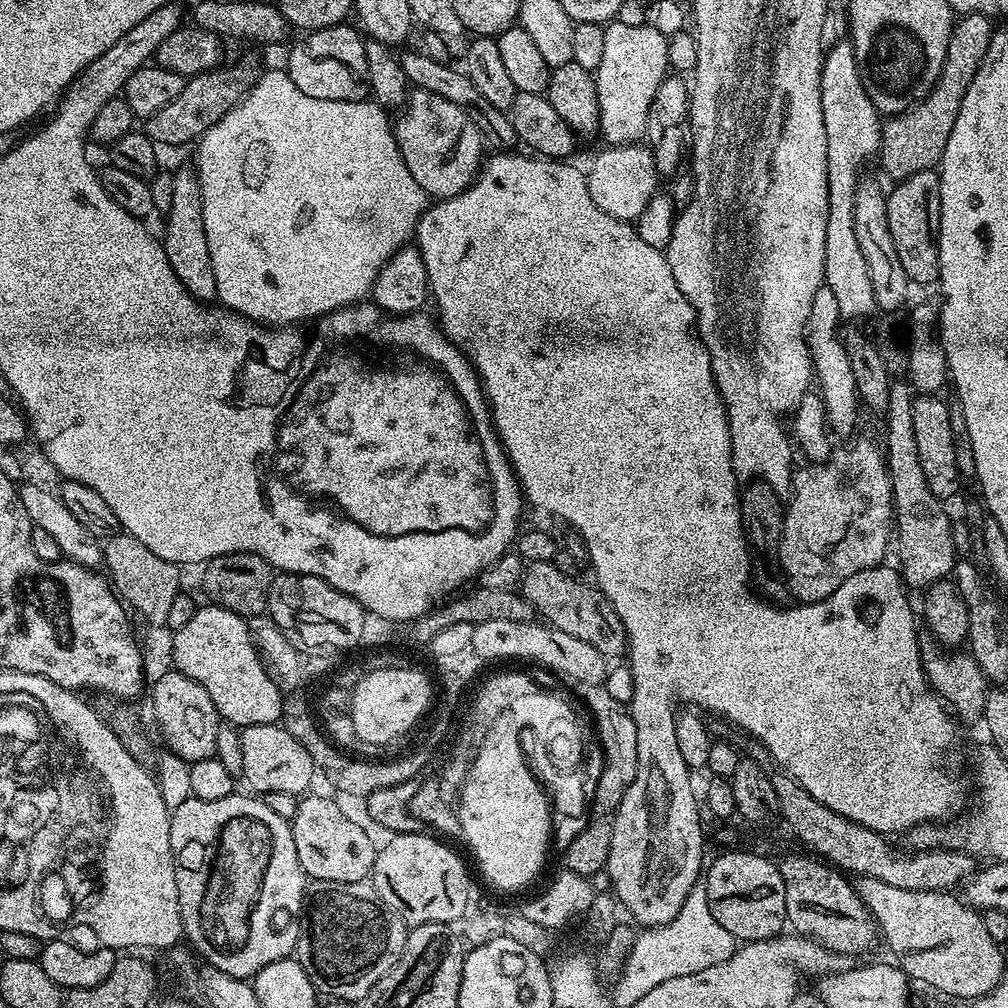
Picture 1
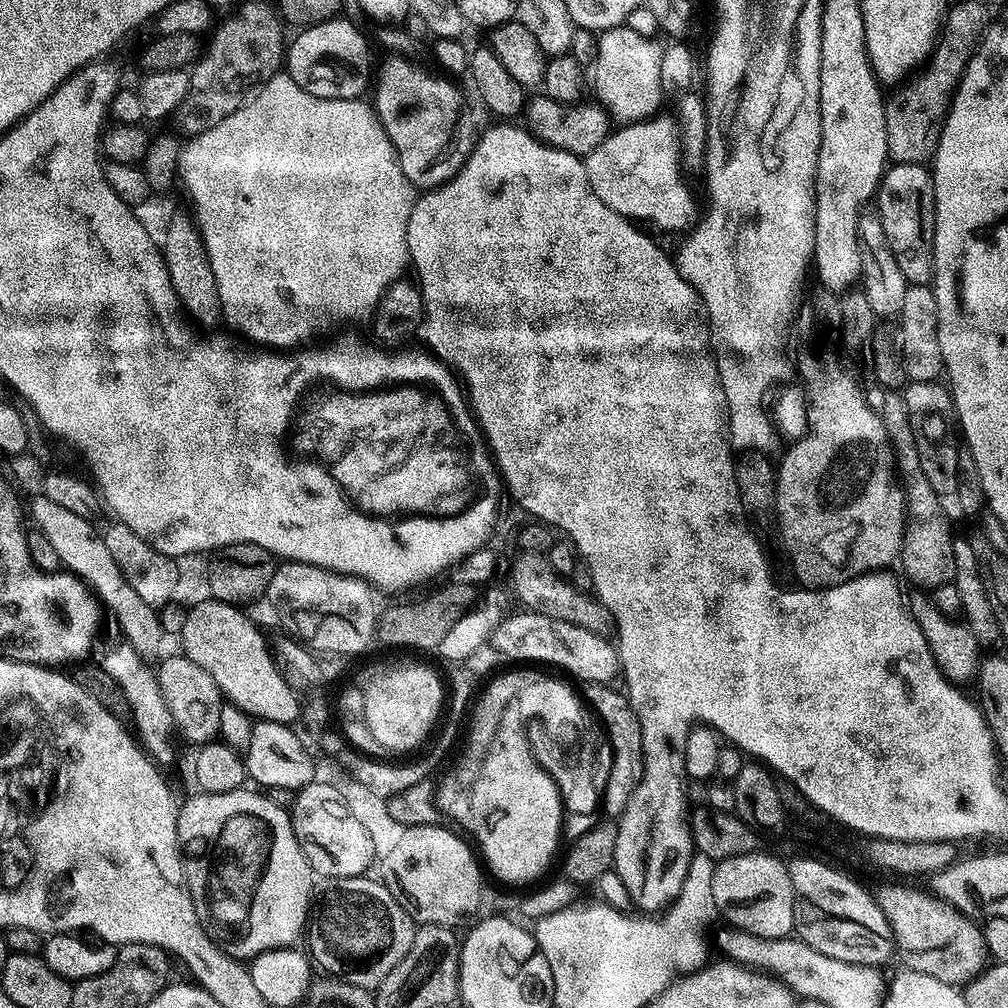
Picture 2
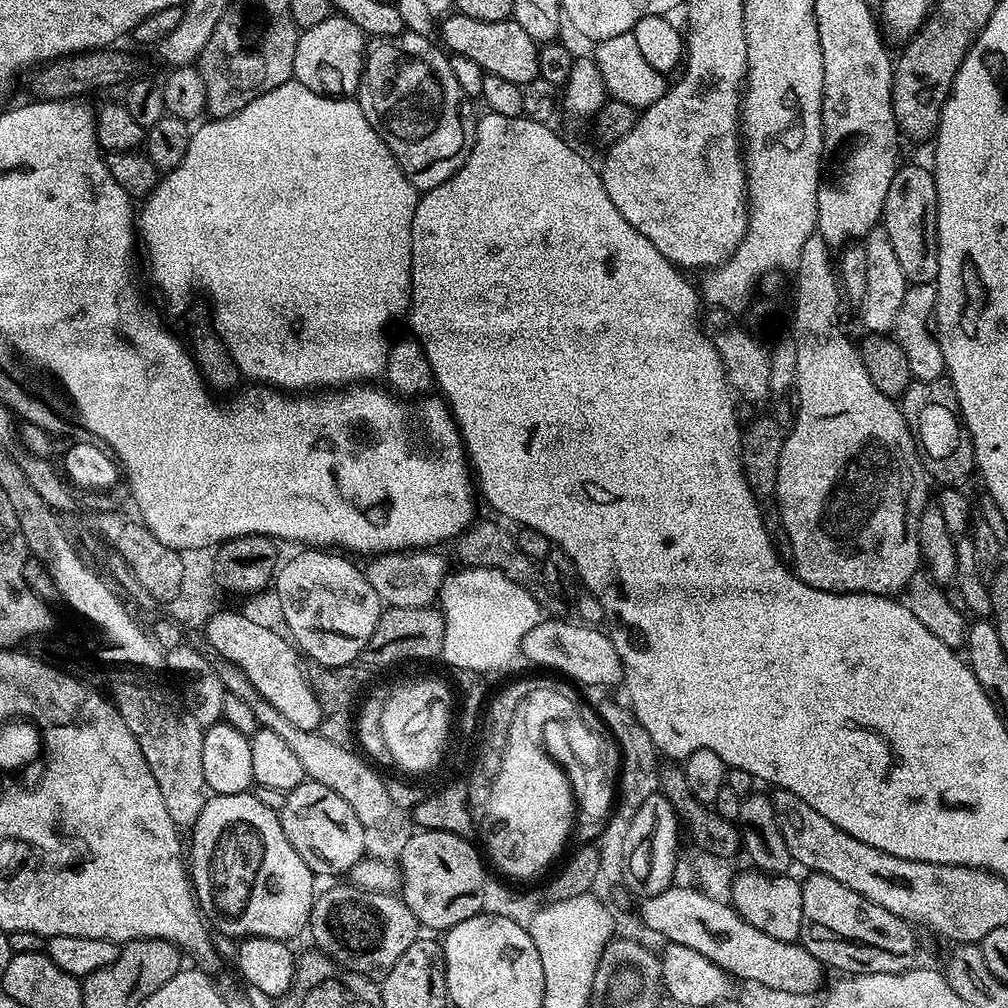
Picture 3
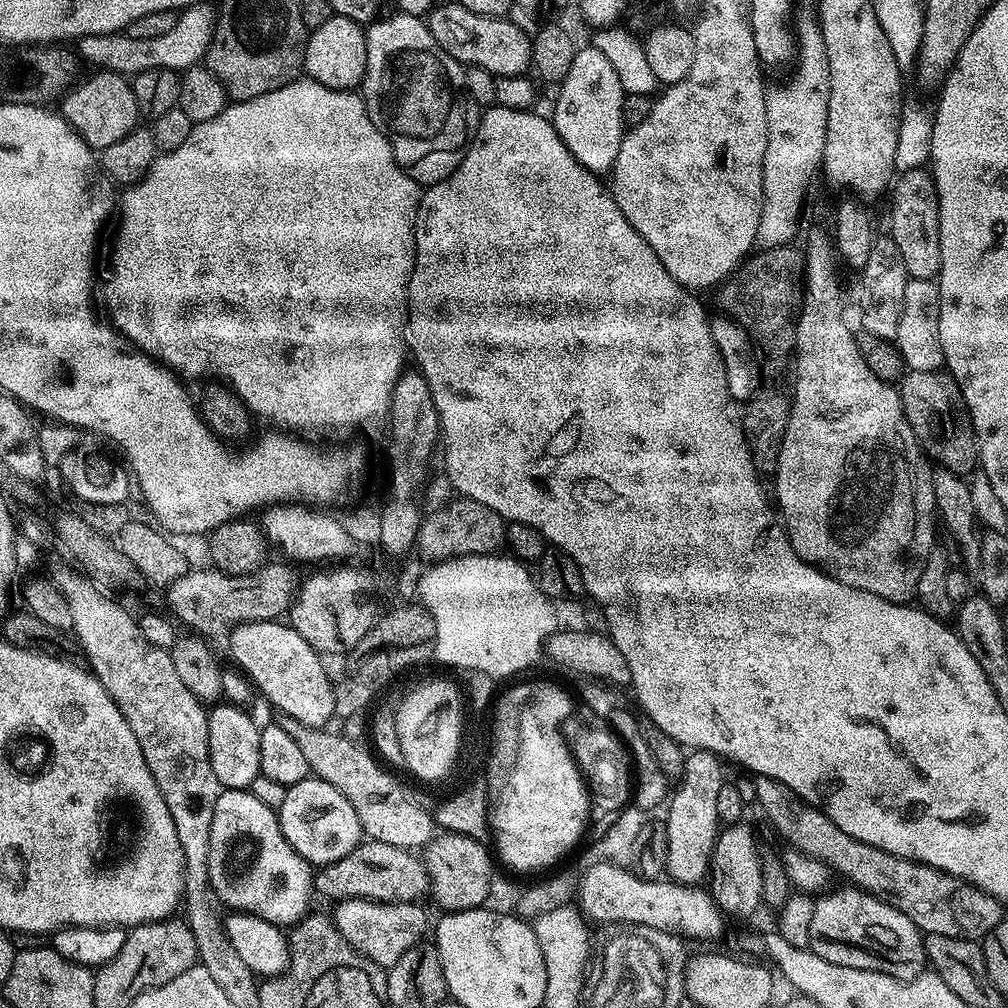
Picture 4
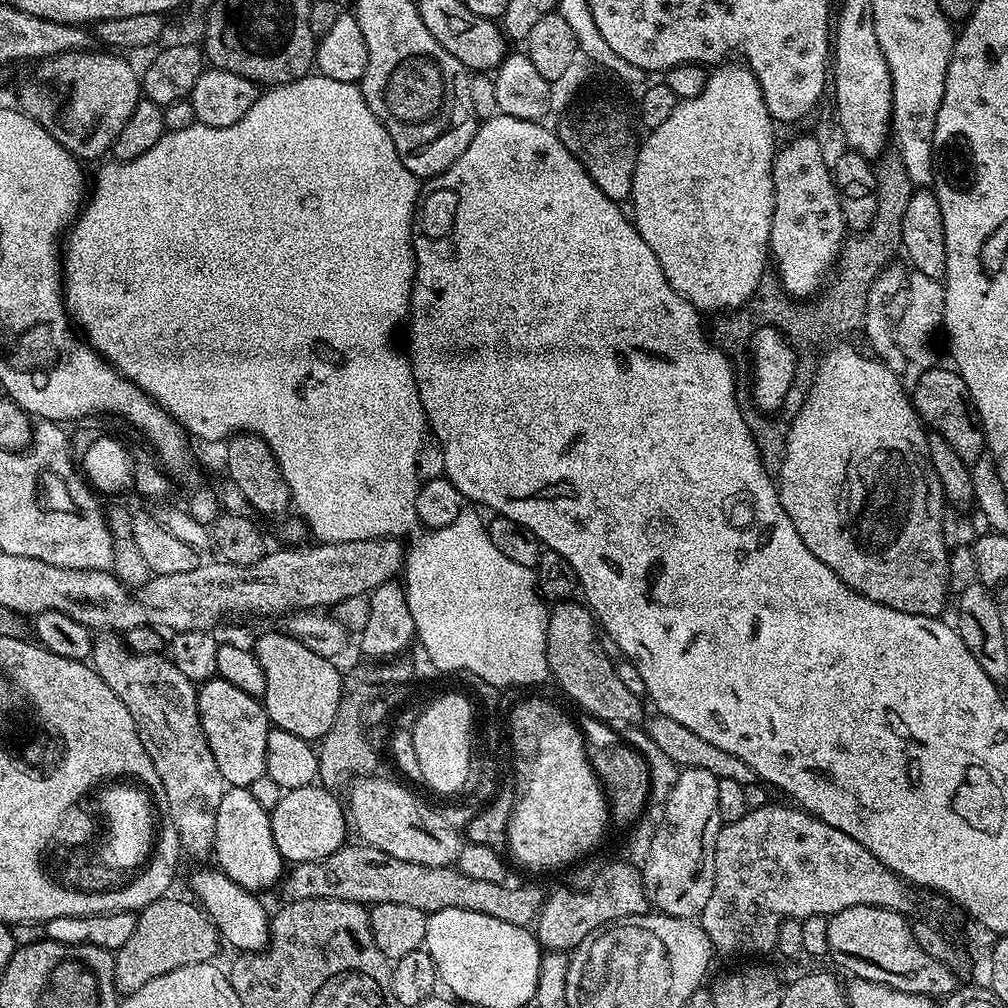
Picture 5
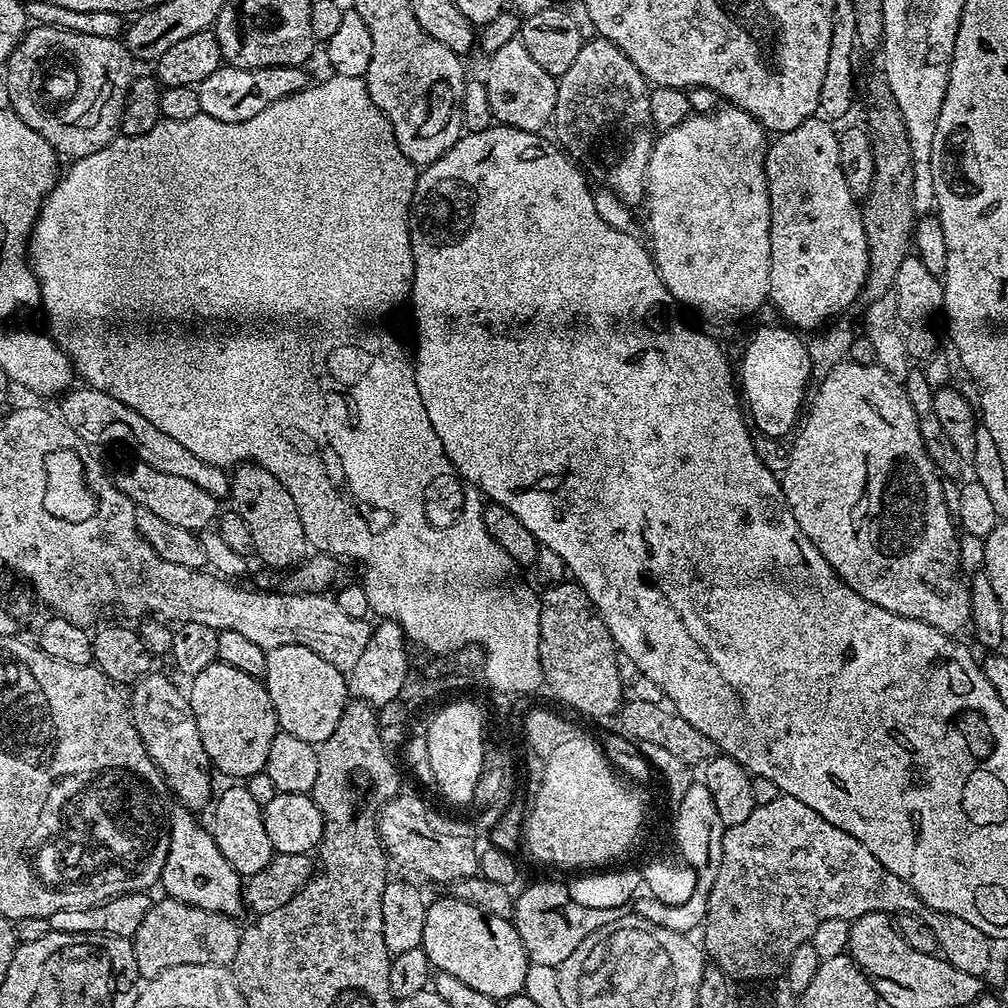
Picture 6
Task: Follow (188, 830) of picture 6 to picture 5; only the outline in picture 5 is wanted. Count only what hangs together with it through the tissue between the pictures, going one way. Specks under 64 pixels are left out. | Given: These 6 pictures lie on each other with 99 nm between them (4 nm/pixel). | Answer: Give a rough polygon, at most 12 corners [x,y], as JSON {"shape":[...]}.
{"shape":[[200,868],[192,892],[225,945],[268,944],[270,912],[225,872]]}

